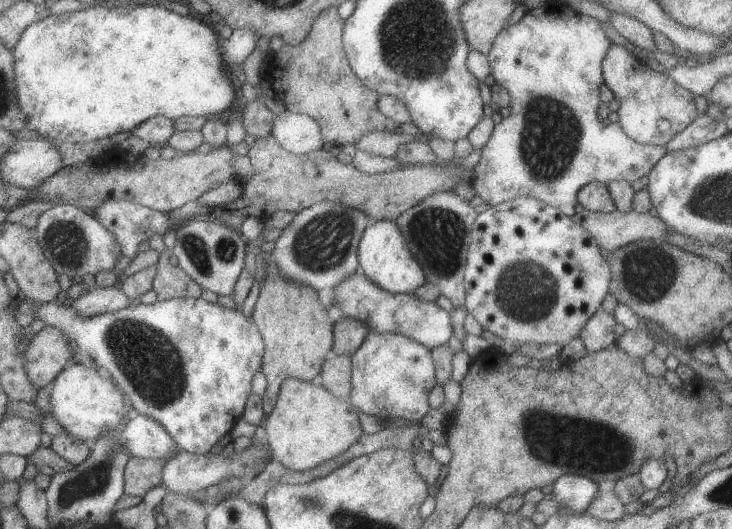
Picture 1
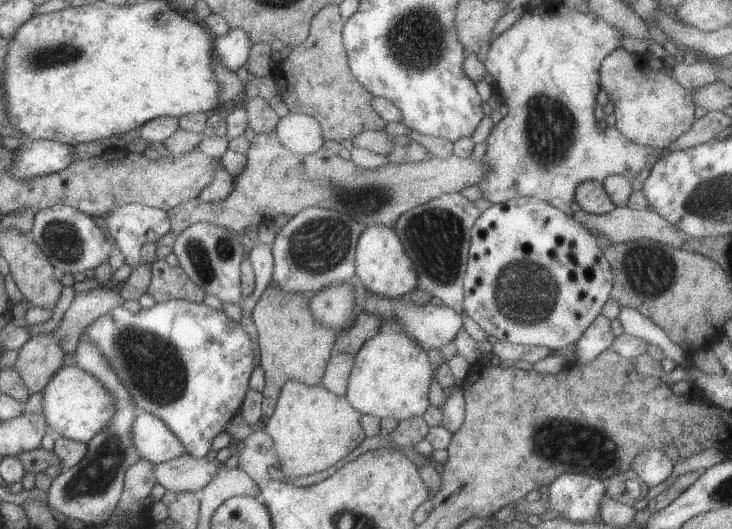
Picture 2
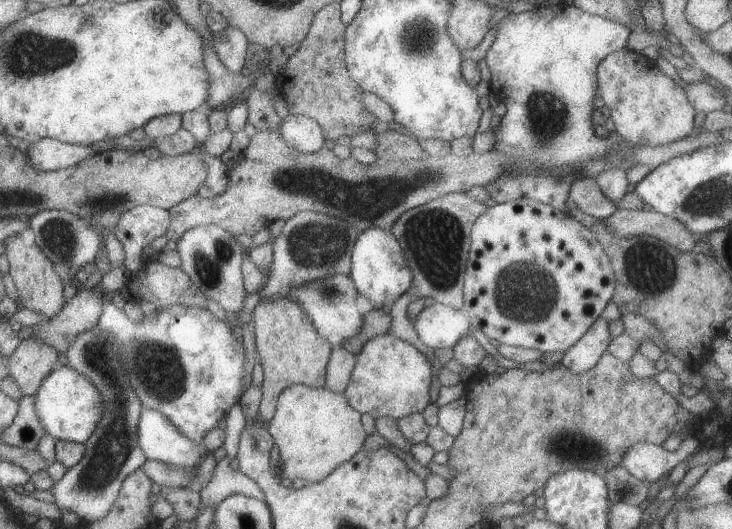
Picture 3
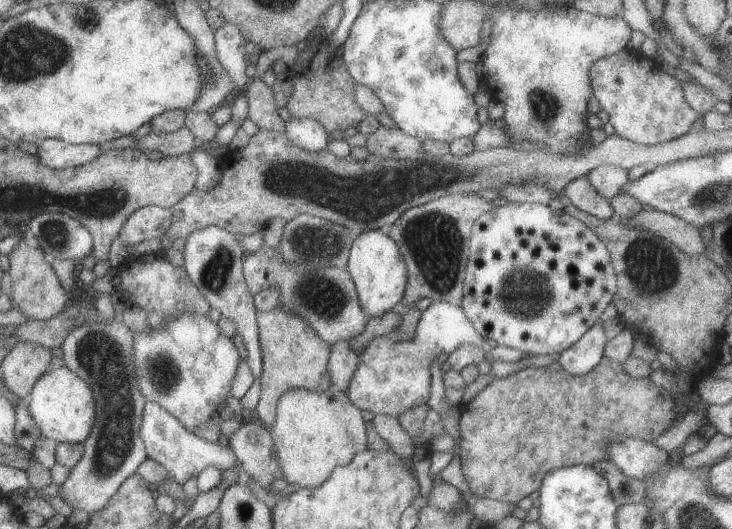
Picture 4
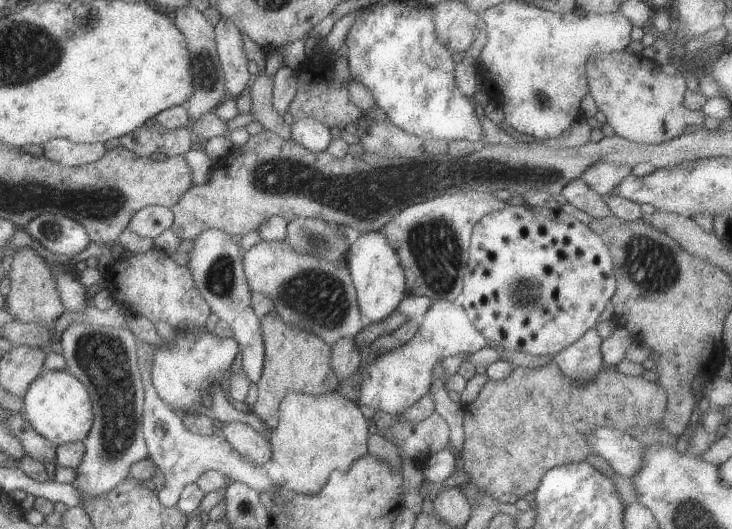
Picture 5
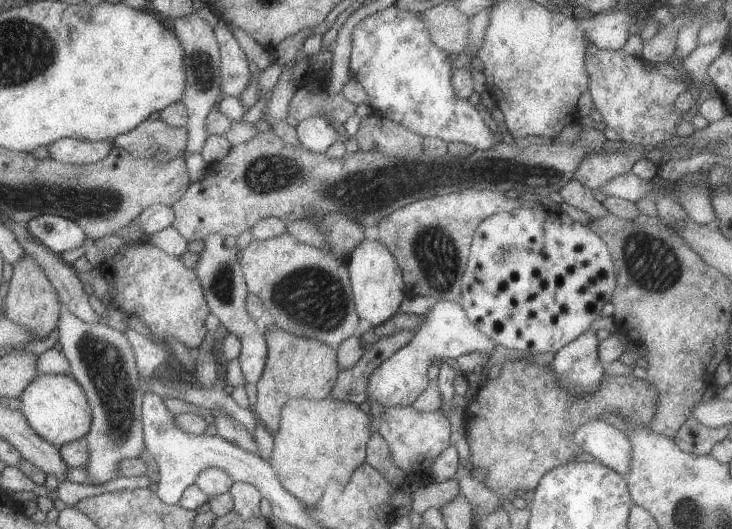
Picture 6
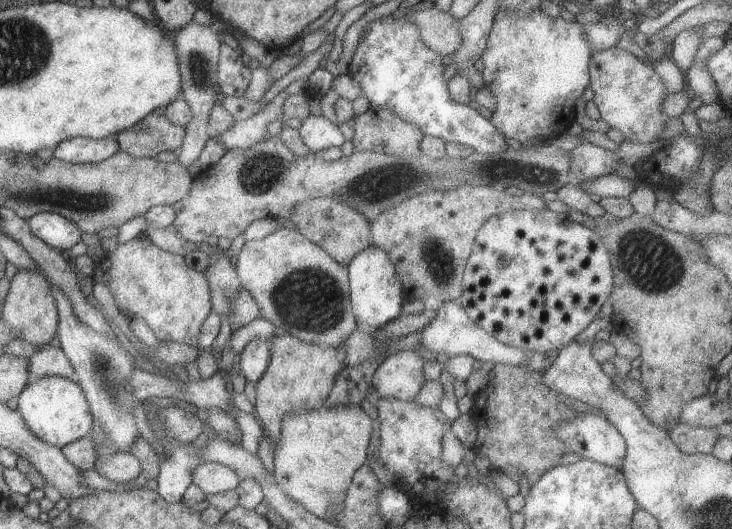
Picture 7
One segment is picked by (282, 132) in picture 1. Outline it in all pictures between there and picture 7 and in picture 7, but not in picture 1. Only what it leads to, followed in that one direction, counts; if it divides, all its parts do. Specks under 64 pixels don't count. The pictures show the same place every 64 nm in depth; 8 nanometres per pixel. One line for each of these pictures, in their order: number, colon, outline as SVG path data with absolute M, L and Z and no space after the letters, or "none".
2: M287 114L279 118L275 130L279 142L299 156L313 154L323 146L323 132L319 122L307 114Z
3: M289 114L281 122L279 134L287 146L291 146L293 150L299 150L301 154L313 154L325 146L323 128L317 124L317 120L313 120L309 116L299 116L299 114L291 116Z
4: M291 118L289 122L285 122L283 134L287 136L287 140L307 152L321 152L331 140L325 128L311 118Z
5: M313 118L295 120L295 124L291 126L291 140L311 152L325 152L333 138L335 130L325 128L319 120Z
6: M323 116L305 118L297 124L295 132L299 144L317 154L325 154L333 142L345 142L343 136L339 136L339 132L335 132L335 128Z
7: M307 116L299 126L299 136L313 154L327 148L341 148L343 142L347 142L339 128L323 116Z

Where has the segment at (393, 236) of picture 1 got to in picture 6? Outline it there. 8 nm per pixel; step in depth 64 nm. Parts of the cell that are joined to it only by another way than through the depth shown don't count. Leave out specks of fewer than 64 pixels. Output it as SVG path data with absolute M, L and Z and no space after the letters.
M361 240L347 256L345 266L353 286L353 304L363 326L381 326L381 322L391 320L397 314L399 302L405 298L405 280L395 256L379 240Z

